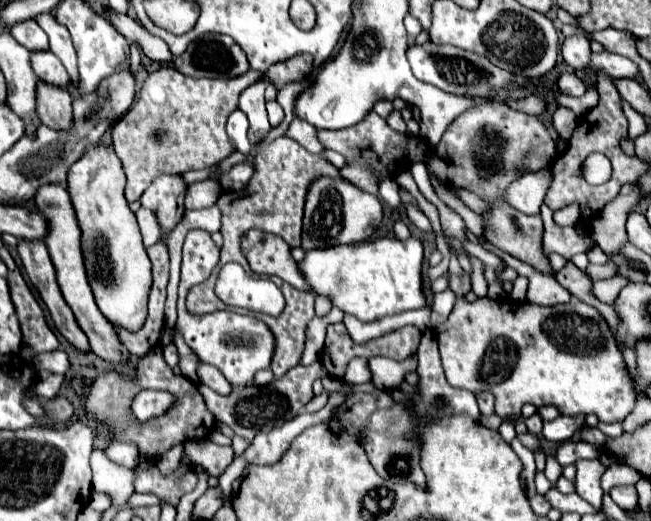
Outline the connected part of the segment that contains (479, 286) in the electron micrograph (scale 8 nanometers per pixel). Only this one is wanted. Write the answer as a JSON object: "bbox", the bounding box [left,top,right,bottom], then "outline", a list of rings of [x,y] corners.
{"bbox":[468,254,488,297],"outline":[[[468,254],[472,265],[472,271],[469,274],[471,280],[471,290],[478,297],[485,297],[488,293],[488,283],[483,273],[484,264],[478,258]]]}

